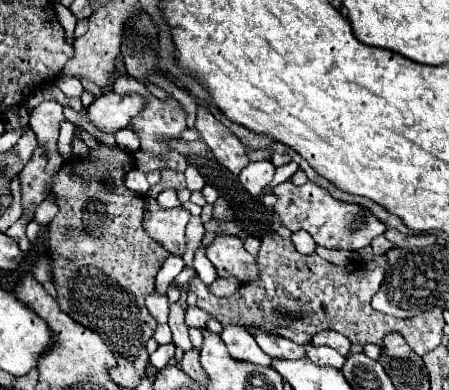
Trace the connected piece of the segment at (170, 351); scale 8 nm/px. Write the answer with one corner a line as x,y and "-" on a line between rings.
172,343
160,345
160,347
150,355
150,363
152,363
156,369
164,369
166,363
174,357
174,351
176,351
176,347
174,347

